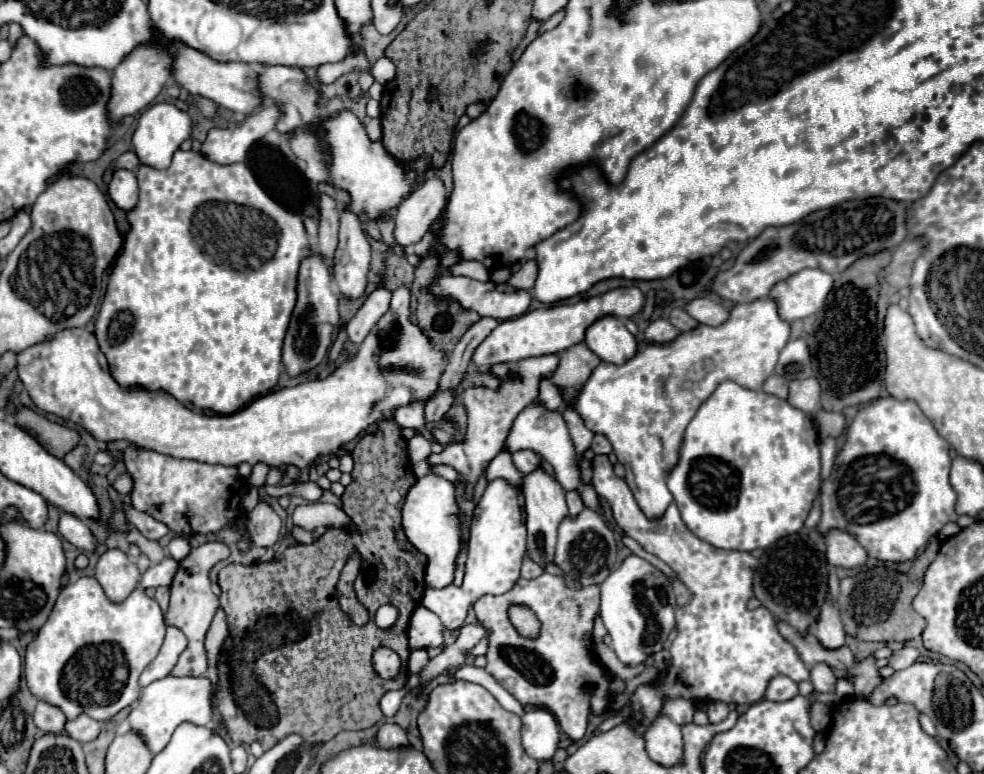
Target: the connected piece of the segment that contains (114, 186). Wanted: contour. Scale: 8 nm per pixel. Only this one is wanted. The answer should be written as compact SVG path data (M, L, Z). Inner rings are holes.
M119 170L113 174L109 184L109 196L117 208L123 212L131 212L137 204L137 178L133 172Z

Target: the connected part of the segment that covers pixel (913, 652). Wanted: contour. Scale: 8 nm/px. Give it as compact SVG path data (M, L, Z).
M905 646L905 648L901 648L901 650L897 650L897 652L891 654L889 666L891 666L893 670L903 670L903 668L911 666L917 658L919 658L919 650Z

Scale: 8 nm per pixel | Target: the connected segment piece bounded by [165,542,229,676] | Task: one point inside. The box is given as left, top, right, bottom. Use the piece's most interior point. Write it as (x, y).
(193, 604)

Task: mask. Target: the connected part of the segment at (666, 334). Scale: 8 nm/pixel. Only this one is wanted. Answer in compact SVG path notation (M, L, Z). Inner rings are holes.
M659 318L659 320L653 320L647 330L645 330L645 338L649 342L671 342L679 332L669 324L669 320L665 318Z

